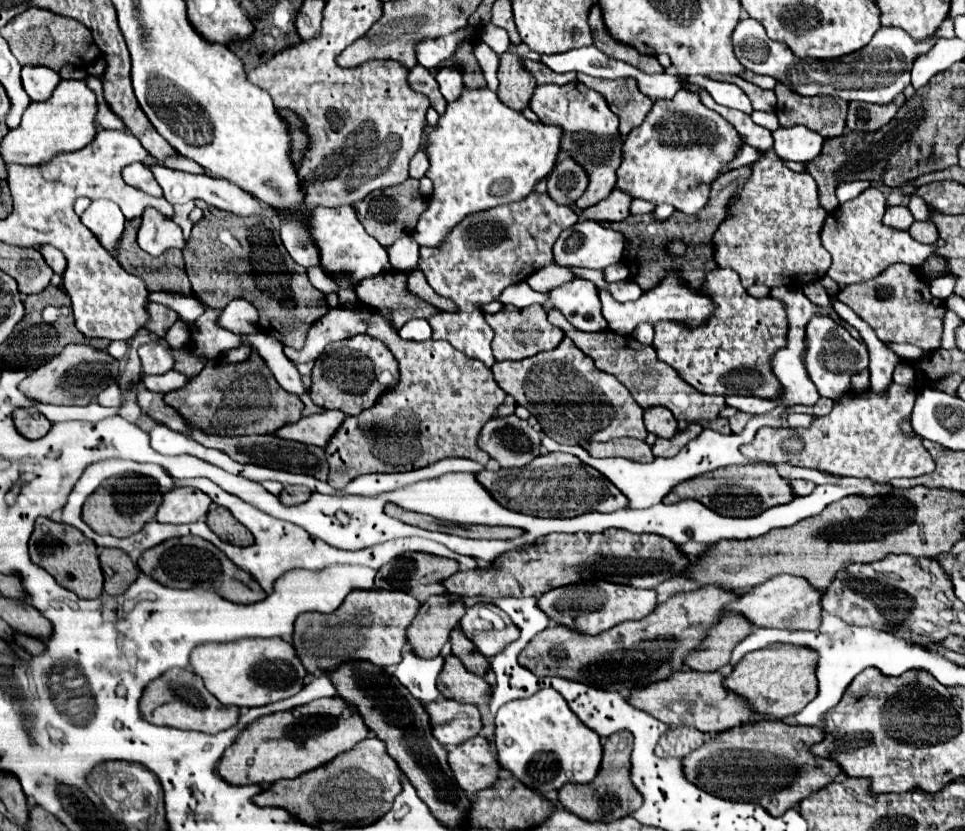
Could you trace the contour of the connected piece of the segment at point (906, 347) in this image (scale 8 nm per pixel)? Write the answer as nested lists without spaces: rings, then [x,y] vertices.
[[[891,343],[890,349],[895,351],[901,359],[909,359],[909,361],[915,361],[917,357],[921,357],[921,355],[923,355],[923,351],[921,351],[919,347],[913,347],[913,345],[908,343]]]

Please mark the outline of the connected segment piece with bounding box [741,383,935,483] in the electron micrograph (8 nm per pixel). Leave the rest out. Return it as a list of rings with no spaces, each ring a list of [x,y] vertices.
[[[893,383],[887,397],[877,397],[871,391],[859,395],[845,395],[835,401],[833,411],[807,429],[763,427],[755,439],[741,447],[743,455],[753,463],[787,463],[795,467],[811,467],[833,475],[861,477],[875,483],[889,483],[893,477],[917,477],[931,473],[935,461],[927,455],[919,437],[901,433],[899,423],[911,413],[915,405],[915,391]]]

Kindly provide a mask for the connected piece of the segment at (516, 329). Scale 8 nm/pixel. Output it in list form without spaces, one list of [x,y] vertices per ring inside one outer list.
[[[505,305],[499,313],[487,315],[487,323],[495,331],[495,339],[493,339],[491,347],[493,347],[493,355],[497,361],[525,359],[525,357],[537,355],[541,351],[551,351],[563,339],[563,331],[547,321],[547,313],[541,305],[529,305],[525,309]]]

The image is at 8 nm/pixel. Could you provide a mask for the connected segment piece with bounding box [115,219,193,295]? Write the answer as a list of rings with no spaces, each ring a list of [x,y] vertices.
[[[135,219],[125,223],[123,239],[119,239],[117,249],[115,249],[115,259],[125,267],[125,271],[139,275],[141,279],[147,281],[147,287],[151,291],[177,291],[183,295],[191,295],[191,287],[187,283],[187,275],[181,273],[183,269],[173,269],[173,265],[167,265],[163,257],[151,259],[147,253],[141,249],[133,249],[133,241],[137,239],[135,235]]]

